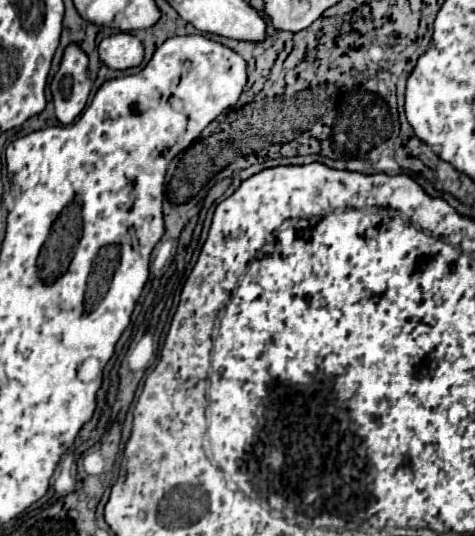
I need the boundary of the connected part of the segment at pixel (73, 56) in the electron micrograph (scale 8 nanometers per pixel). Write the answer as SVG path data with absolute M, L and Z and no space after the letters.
M69 43L49 85L55 115L63 125L69 125L85 109L91 85L93 83L87 77L87 53L77 43Z

